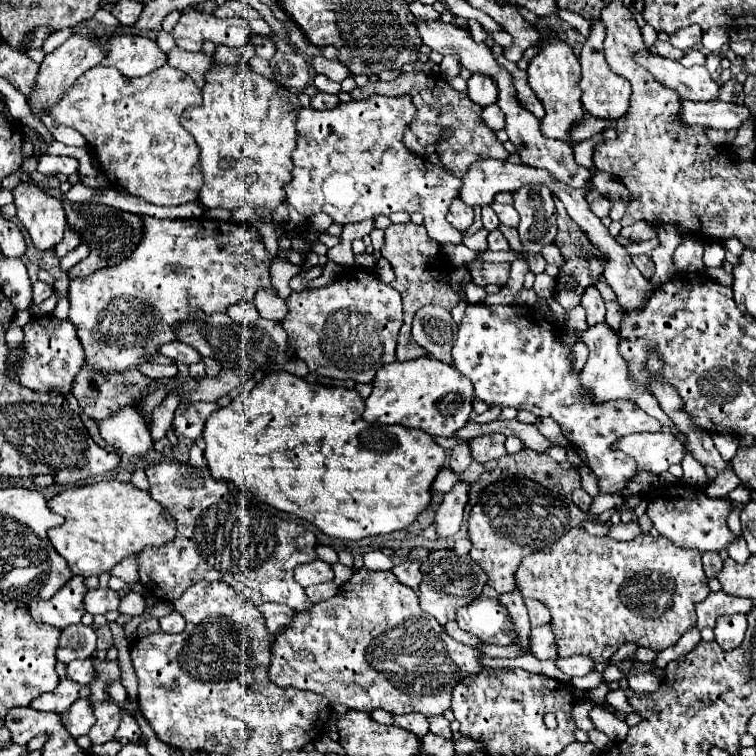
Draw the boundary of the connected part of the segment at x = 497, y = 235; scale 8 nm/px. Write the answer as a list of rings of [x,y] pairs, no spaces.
[[[495,229],[495,231],[491,231],[489,237],[487,237],[487,247],[489,247],[491,251],[507,251],[507,249],[509,249],[509,243],[507,243],[507,239],[503,237],[503,233],[501,233],[499,229]]]

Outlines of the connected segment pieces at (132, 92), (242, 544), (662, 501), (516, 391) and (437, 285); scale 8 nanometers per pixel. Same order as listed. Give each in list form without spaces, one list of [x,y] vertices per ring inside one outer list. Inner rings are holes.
[[[97,65],[75,81],[67,97],[51,109],[51,117],[57,123],[77,129],[87,139],[89,149],[93,147],[99,161],[101,173],[113,187],[125,189],[127,193],[143,197],[155,205],[183,205],[195,201],[199,181],[203,181],[203,177],[199,177],[199,147],[191,133],[187,133],[179,123],[181,113],[191,107],[191,101],[201,101],[201,89],[191,81],[191,77],[171,65],[163,65],[137,79],[121,75],[115,67]]]
[[[163,461],[147,469],[147,477],[151,483],[151,497],[161,503],[177,521],[177,537],[171,545],[163,549],[145,549],[139,555],[139,577],[143,587],[161,601],[175,601],[185,593],[187,587],[199,581],[223,581],[233,587],[245,601],[253,605],[261,603],[283,603],[293,611],[311,609],[311,601],[305,595],[305,589],[293,579],[295,567],[299,563],[309,563],[317,559],[315,533],[299,521],[293,521],[291,515],[277,511],[261,501],[243,501],[229,491],[227,481],[213,479],[211,473],[203,467],[193,467],[189,463]]]
[[[677,485],[669,489],[657,489],[651,493],[647,515],[651,517],[655,529],[667,537],[675,547],[697,549],[699,553],[721,553],[727,549],[735,535],[727,527],[727,515],[731,513],[731,503],[725,499],[709,499],[705,491]]]
[[[479,305],[479,311],[465,311],[457,331],[457,343],[451,349],[451,359],[453,367],[473,381],[475,397],[489,407],[527,409],[537,417],[553,417],[569,443],[587,453],[587,465],[597,475],[601,493],[613,493],[625,489],[637,469],[631,457],[623,457],[623,453],[613,451],[611,445],[631,433],[657,433],[661,431],[661,423],[633,401],[609,401],[607,405],[581,401],[579,379],[567,355],[571,345],[579,341],[577,333],[583,329],[587,329],[583,307],[567,315],[567,329],[561,331],[539,313],[519,305]]]
[[[409,221],[403,225],[389,225],[385,229],[385,245],[381,249],[381,255],[391,263],[393,271],[395,271],[395,279],[391,281],[391,287],[401,293],[403,309],[405,309],[405,323],[403,323],[403,327],[399,331],[399,339],[397,339],[397,359],[399,361],[419,359],[425,355],[425,349],[421,345],[417,345],[411,337],[411,319],[413,319],[415,311],[421,309],[423,305],[429,305],[429,303],[441,305],[447,311],[451,311],[461,299],[449,287],[447,263],[441,263],[437,253],[439,253],[439,243],[427,235],[423,225],[415,225]]]

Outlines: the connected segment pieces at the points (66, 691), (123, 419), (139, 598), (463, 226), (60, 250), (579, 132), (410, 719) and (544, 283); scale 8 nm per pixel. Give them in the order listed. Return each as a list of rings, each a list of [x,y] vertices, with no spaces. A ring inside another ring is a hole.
[[[61,679],[55,691],[43,693],[41,697],[33,699],[29,707],[37,711],[53,711],[53,713],[63,713],[63,709],[69,709],[69,705],[79,697],[81,685],[75,685],[71,679]]]
[[[125,405],[111,417],[99,421],[101,437],[123,455],[139,455],[153,447],[149,427],[135,407]]]
[[[129,591],[121,599],[121,605],[119,605],[119,613],[127,613],[132,617],[141,615],[143,609],[145,609],[145,599],[143,599],[143,595],[139,595],[135,591]]]
[[[455,199],[455,201],[451,203],[449,213],[447,213],[447,221],[449,221],[455,229],[459,229],[459,231],[463,233],[463,231],[467,231],[467,227],[473,223],[473,209],[467,207],[467,205],[463,205],[461,199]]]
[[[67,227],[63,241],[55,247],[55,255],[57,255],[57,257],[65,257],[65,255],[67,255],[71,249],[75,249],[79,243],[81,243],[81,235],[79,235],[73,227]]]
[[[591,115],[583,117],[581,119],[581,125],[575,125],[575,133],[571,135],[573,137],[573,145],[587,139],[587,137],[593,137],[593,135],[599,135],[605,127],[613,127],[615,123],[613,121],[599,121],[599,119],[593,119]]]
[[[407,713],[407,715],[393,715],[393,721],[397,727],[403,727],[411,733],[415,733],[419,739],[423,739],[429,731],[427,717],[421,717],[421,713]]]
[[[539,273],[539,275],[535,277],[533,291],[537,293],[537,297],[549,299],[549,297],[553,297],[553,291],[555,291],[553,285],[555,285],[555,279],[553,279],[553,277],[549,277],[549,275],[545,275],[545,273]]]

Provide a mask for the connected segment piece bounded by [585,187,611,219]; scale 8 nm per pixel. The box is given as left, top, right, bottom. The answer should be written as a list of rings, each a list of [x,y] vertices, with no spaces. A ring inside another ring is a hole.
[[[591,187],[589,191],[587,191],[587,203],[589,203],[589,209],[599,217],[599,219],[603,219],[603,217],[607,217],[609,215],[609,209],[611,209],[611,201],[609,199],[605,199],[595,187]]]

